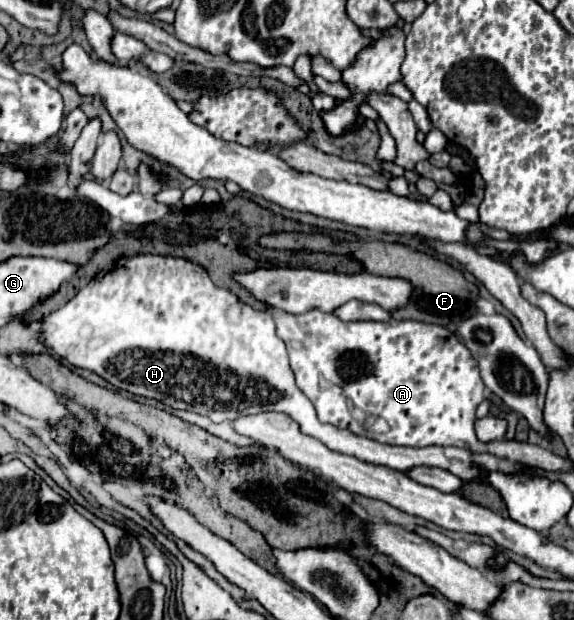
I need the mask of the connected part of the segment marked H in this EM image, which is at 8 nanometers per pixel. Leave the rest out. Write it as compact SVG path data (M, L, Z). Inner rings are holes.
M137 255L137 257L125 257L125 259L117 259L113 265L105 267L103 271L99 271L91 283L87 287L83 287L71 301L67 301L63 307L59 307L57 311L49 313L47 317L41 319L41 335L39 335L39 341L51 349L51 353L59 359L65 359L69 365L73 367L81 367L81 369L87 369L87 371L93 371L97 373L99 377L103 377L105 381L109 381L113 387L121 389L121 391L129 391L133 395L139 395L139 397L147 397L147 399L155 399L155 401L161 401L163 405L169 405L173 409L187 409L187 411L195 411L199 415L207 415L211 417L215 423L221 423L221 421L231 421L231 419L237 419L237 417L243 417L243 415L249 415L249 413L261 413L261 411L283 411L287 413L293 421L299 423L299 427L303 429L303 433L319 439L323 445L327 445L329 449L333 451L339 451L339 453L345 453L345 455L353 455L361 461L367 461L367 463L373 463L373 465L383 465L383 467L389 467L389 469L395 469L395 471L407 471L415 465L427 465L427 467L441 467L441 469L449 469L451 473L455 473L457 477L465 479L465 481L479 481L479 473L477 469L471 465L473 461L479 463L479 465L485 465L487 469L503 469L505 473L511 473L511 471L517 471L517 469L525 469L527 465L521 465L521 463L513 463L513 461L507 461L507 459L497 459L493 455L477 455L477 453L471 453L467 449L455 449L455 447L397 447L397 445L387 445L387 443L379 443L379 441L371 441L367 437L355 437L353 433L347 433L343 429L337 429L333 425L327 425L327 423L319 423L317 419L317 413L315 413L315 407L313 403L305 397L305 393L295 385L295 375L293 375L293 369L289 365L289 357L287 357L287 349L285 349L285 343L283 339L277 337L277 329L275 329L275 321L271 317L269 311L255 311L251 309L249 305L243 305L243 307L233 307L235 303L239 303L239 299L227 291L227 289L219 289L213 285L213 281L209 279L207 271L197 265L197 263L191 263L187 259L181 259L181 257L159 257L159 255Z

